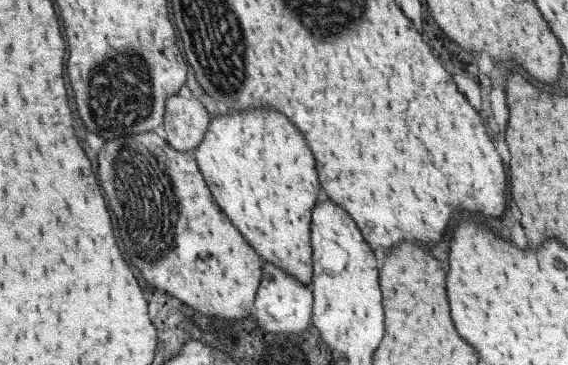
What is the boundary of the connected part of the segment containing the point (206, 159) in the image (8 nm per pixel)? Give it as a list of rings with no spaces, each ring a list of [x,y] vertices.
[[[257,109],[249,113],[233,113],[229,117],[210,120],[204,140],[194,149],[193,156],[201,169],[213,197],[229,221],[241,231],[257,255],[275,267],[308,285],[312,282],[313,257],[311,249],[311,211],[319,199],[319,179],[315,159],[303,135],[291,125],[285,115],[273,109]]]

